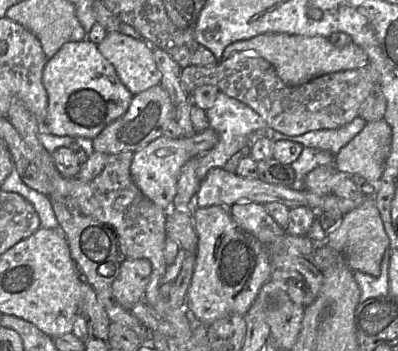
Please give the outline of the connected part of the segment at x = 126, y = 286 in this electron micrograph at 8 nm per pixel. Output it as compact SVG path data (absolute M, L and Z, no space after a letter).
M147 259L122 261L112 284L116 301L126 310L131 310L139 301L145 300L151 273L152 265Z

